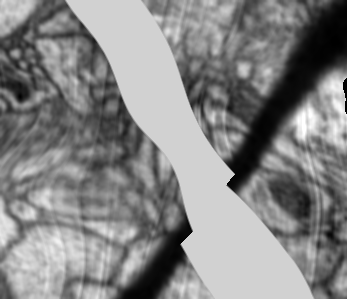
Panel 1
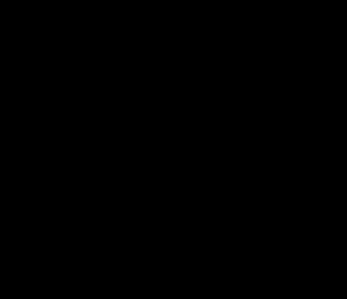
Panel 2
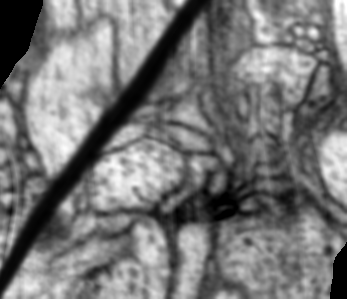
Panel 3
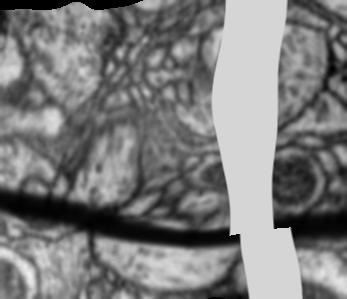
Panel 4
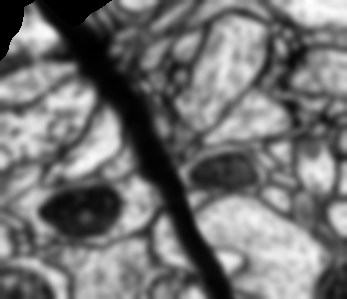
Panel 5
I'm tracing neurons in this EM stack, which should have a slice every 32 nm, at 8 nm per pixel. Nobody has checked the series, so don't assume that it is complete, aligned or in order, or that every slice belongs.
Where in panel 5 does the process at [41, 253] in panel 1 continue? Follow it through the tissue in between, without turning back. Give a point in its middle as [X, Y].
[286, 254]

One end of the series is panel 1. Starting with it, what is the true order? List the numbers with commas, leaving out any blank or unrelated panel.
1, 3, 4, 5

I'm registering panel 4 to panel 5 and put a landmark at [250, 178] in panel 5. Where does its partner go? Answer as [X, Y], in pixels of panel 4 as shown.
[306, 191]

